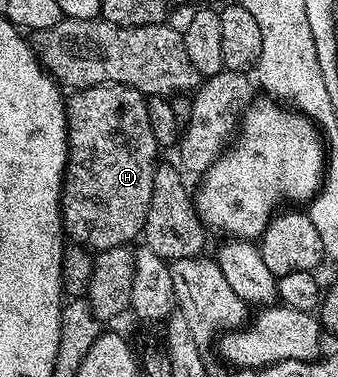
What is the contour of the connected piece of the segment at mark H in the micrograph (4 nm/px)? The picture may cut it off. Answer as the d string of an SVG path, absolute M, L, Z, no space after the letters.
M86 86L72 91L65 103L65 119L67 120L67 136L69 137L69 163L65 166L65 178L61 182L61 228L64 237L70 243L84 246L90 252L129 246L132 238L142 233L147 220L147 208L151 208L151 192L153 191L153 177L158 168L159 147L155 140L155 132L151 132L151 120L147 117L146 95L139 93L130 86Z

